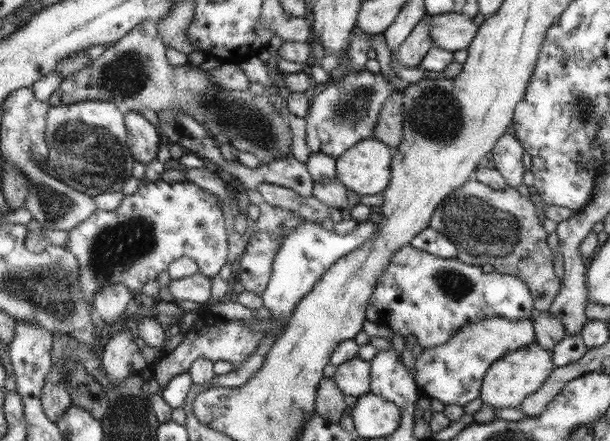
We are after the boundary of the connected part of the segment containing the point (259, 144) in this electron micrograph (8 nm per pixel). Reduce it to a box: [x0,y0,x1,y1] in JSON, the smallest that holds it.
[50,22,290,165]

